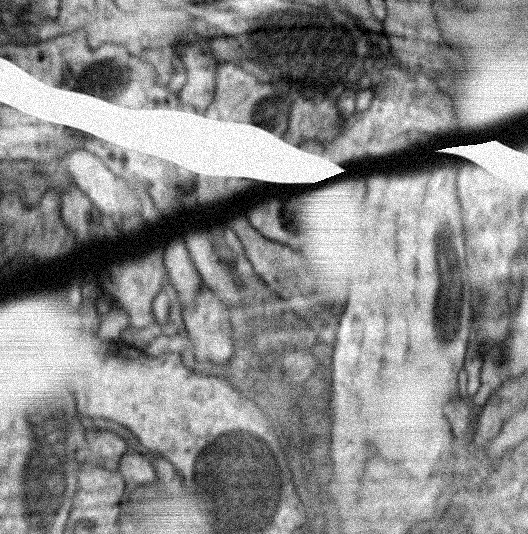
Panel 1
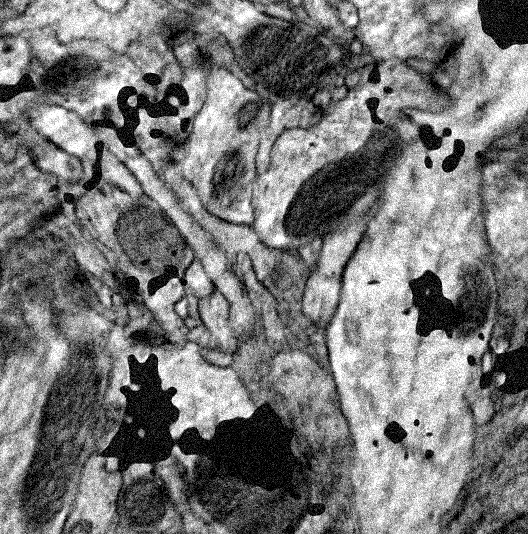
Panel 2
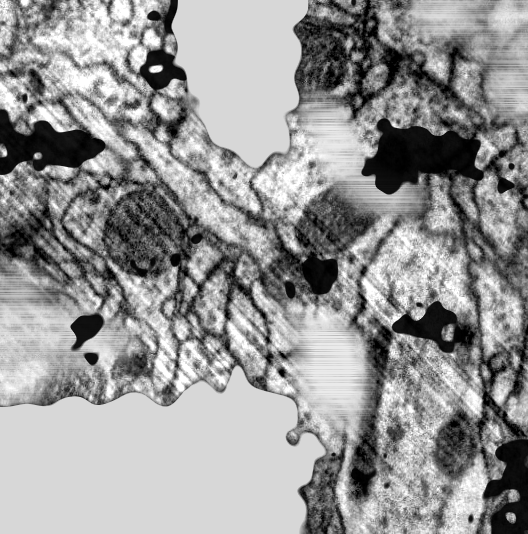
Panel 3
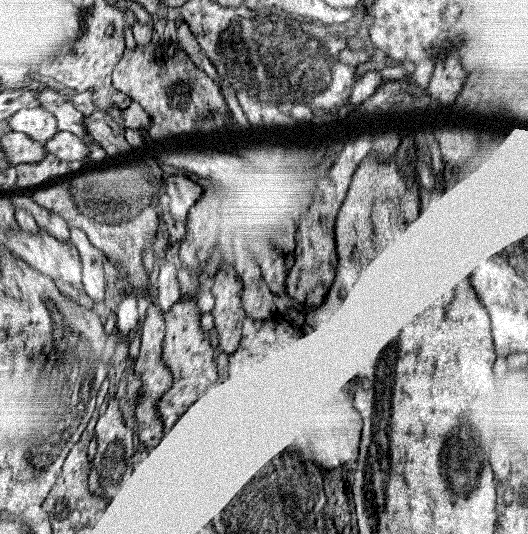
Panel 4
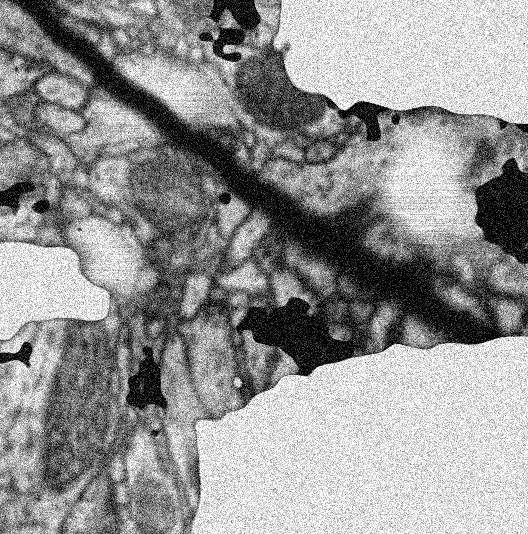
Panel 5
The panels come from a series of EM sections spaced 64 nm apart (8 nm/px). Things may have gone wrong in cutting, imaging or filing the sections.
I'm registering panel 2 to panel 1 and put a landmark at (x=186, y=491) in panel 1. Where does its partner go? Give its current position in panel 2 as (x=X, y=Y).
(x=187, y=483)

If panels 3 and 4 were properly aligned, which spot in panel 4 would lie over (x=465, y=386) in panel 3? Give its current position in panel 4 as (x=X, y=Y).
(x=477, y=388)

